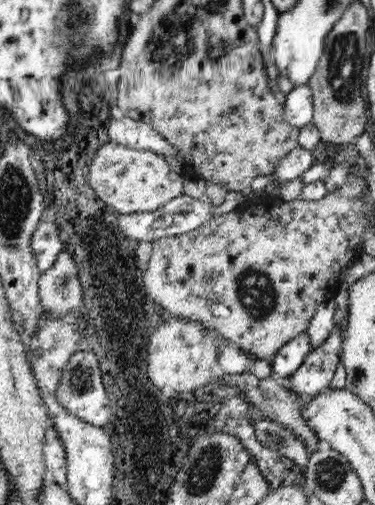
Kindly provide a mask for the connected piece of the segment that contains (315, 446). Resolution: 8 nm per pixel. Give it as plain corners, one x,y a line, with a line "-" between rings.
250,371
232,377
223,373
223,378
226,382
230,382
232,387
240,386
243,389
246,399
251,405
255,405
255,409
261,418
279,423
293,431
293,434
303,443
309,455
319,450
320,440
317,433
308,425
307,418
303,416
303,409
312,401
311,398
302,401
301,395
298,395
295,391
290,391
285,385
281,385
277,379
273,379
271,376
267,379
257,379

